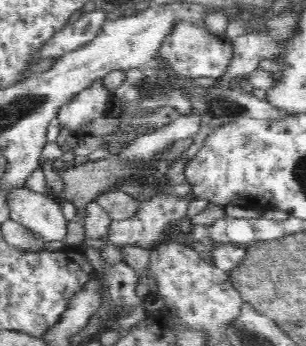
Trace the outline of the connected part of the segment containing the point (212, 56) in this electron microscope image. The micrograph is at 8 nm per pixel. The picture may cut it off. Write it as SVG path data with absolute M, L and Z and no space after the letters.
M178 23L172 33L164 39L158 55L153 63L164 64L183 77L220 77L227 70L227 65L233 58L232 39L226 34L216 36L210 34L205 25L193 23Z

